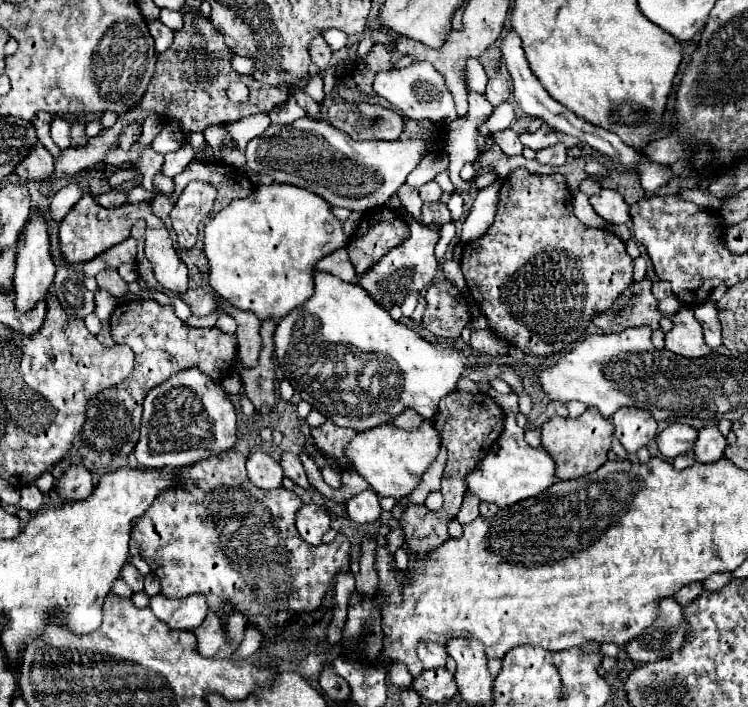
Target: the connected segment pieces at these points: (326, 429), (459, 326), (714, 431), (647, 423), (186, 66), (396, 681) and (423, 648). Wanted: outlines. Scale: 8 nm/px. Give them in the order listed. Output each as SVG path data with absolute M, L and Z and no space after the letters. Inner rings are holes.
M330 418L326 420L324 426L312 430L312 438L314 438L314 442L318 442L318 450L324 452L326 456L330 456L332 460L336 460L342 466L346 464L344 446L346 446L348 440L354 438L354 434L356 434L356 430L340 428Z
M436 278L426 294L426 310L422 316L422 324L436 338L456 340L468 324L468 302L460 294L460 290L444 278Z
M716 426L698 430L696 444L694 444L696 462L704 462L704 464L716 462L720 456L724 456L724 448L726 448L726 440Z
M636 406L620 408L612 416L612 424L614 436L622 442L626 452L638 452L656 438L656 420L652 418L652 414L648 414L648 410Z
M190 10L184 14L184 28L174 34L174 42L168 48L168 54L162 54L156 62L156 70L147 91L140 103L134 110L122 114L118 122L112 128L106 128L100 136L90 138L88 146L84 148L68 148L62 150L54 158L54 174L52 180L60 180L66 176L76 176L78 170L102 160L106 154L106 148L116 148L118 146L118 136L120 132L132 122L144 122L146 116L160 114L168 118L178 118L182 122L184 132L202 132L204 128L212 124L228 124L236 122L240 118L252 116L252 114L268 114L272 108L284 104L288 100L288 90L286 88L276 88L262 84L250 76L236 74L230 66L232 52L224 44L222 34L212 26L212 22L204 16L198 16L198 10ZM242 80L250 88L250 100L246 104L234 104L226 96L226 88L230 82Z
M394 662L394 664L392 664L388 676L390 676L390 682L392 682L394 686L400 686L400 688L408 688L408 686L412 684L412 680L414 680L414 678L408 674L406 666L402 666L400 662Z
M420 642L418 644L418 658L422 660L424 668L438 668L446 664L446 650L442 644L434 644L434 642Z

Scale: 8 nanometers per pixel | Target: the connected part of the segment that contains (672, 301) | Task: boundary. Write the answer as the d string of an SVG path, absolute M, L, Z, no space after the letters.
M668 298L668 300L660 300L660 312L664 314L664 318L670 318L672 314L676 314L680 310L680 300L678 298Z

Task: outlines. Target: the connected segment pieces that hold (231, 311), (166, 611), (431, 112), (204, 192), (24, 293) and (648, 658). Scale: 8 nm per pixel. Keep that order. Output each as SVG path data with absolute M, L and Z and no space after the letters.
M218 302L214 312L226 312L228 316L232 316L238 324L236 330L236 338L238 338L238 356L242 360L244 366L254 368L258 364L258 352L262 346L262 338L260 338L260 320L254 314L242 312L240 308L232 306L230 302Z
M158 594L150 598L150 608L168 626L174 626L174 630L194 630L208 616L206 598L200 594L180 600L172 600Z
M414 62L406 68L394 68L388 72L376 74L374 90L378 96L386 98L390 104L400 108L408 118L414 120L430 120L436 126L448 126L452 120L456 120L456 106L454 98L446 86L446 80L442 74L436 72L436 68L430 62Z
M190 182L171 210L169 217L176 232L178 246L190 250L198 238L198 226L216 200L216 188L204 182Z
M30 216L22 230L22 242L16 248L16 272L14 272L14 288L16 288L16 306L20 312L30 310L44 294L50 290L54 282L56 264L50 254L50 236L48 236L48 220L42 216Z
M674 598L658 602L658 616L638 638L626 644L626 654L636 664L656 662L676 652L684 644L688 624L682 618L682 608Z

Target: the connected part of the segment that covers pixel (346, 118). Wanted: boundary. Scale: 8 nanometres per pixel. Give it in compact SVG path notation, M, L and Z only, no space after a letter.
M332 104L328 122L354 140L398 140L404 128L402 116L378 104Z

